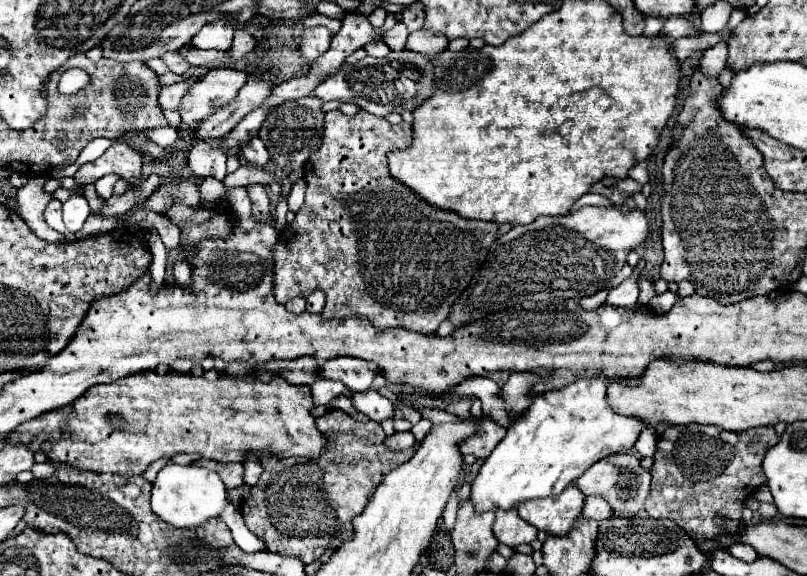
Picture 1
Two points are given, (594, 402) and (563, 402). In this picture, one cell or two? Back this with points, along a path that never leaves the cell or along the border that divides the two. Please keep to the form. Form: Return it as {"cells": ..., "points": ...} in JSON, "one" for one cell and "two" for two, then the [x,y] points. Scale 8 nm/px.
{"cells":"one","points":[[578,404]]}

